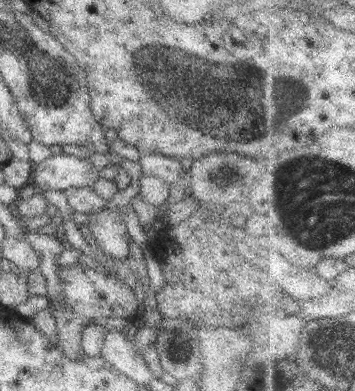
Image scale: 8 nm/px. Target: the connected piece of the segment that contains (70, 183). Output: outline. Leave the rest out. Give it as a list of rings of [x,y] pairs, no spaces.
[[[50,155],[38,163],[31,164],[31,183],[39,192],[61,190],[68,187],[92,187],[92,183],[102,177],[102,172],[73,155]]]

